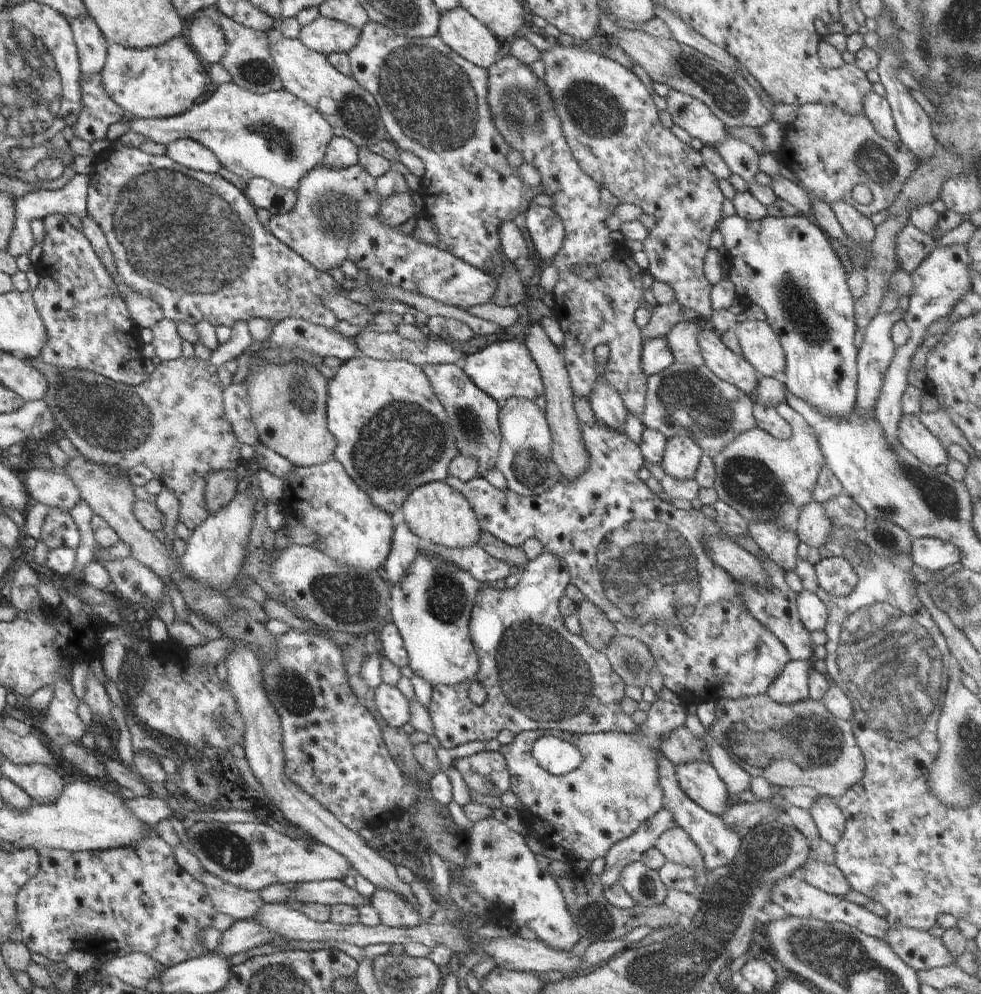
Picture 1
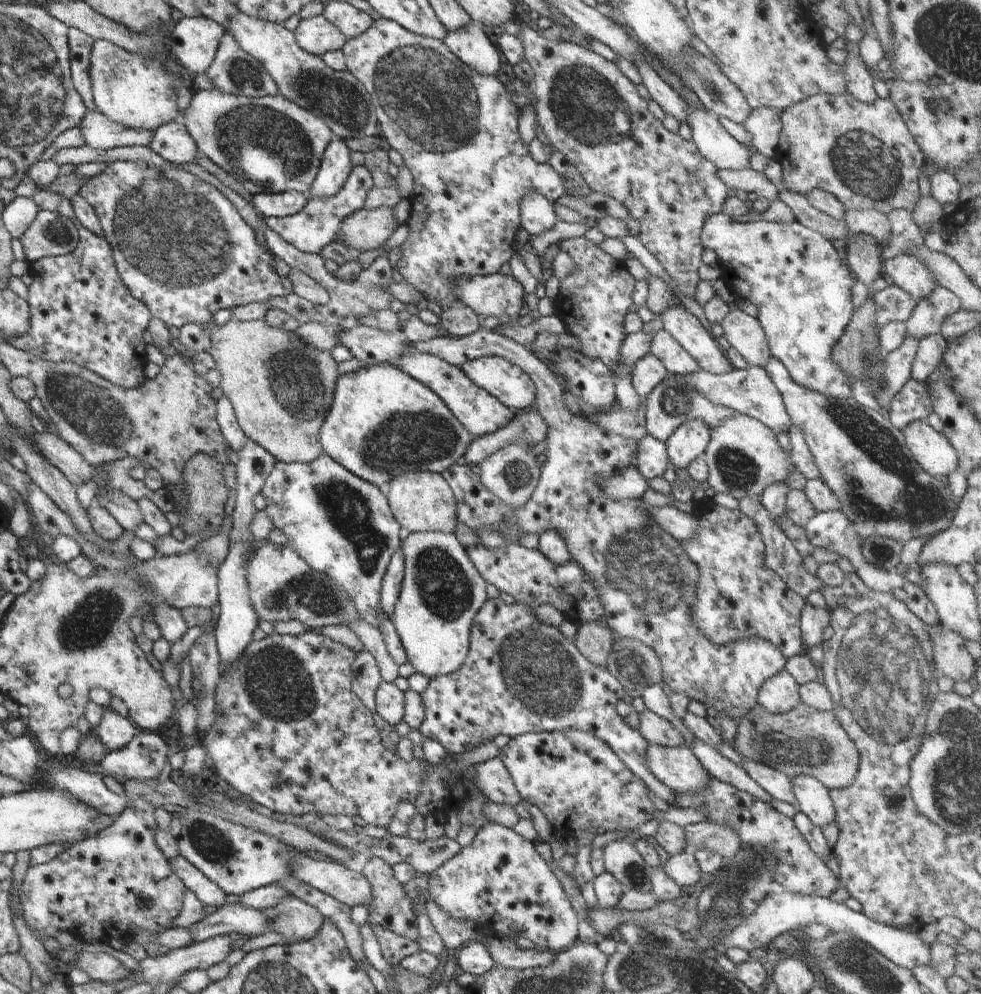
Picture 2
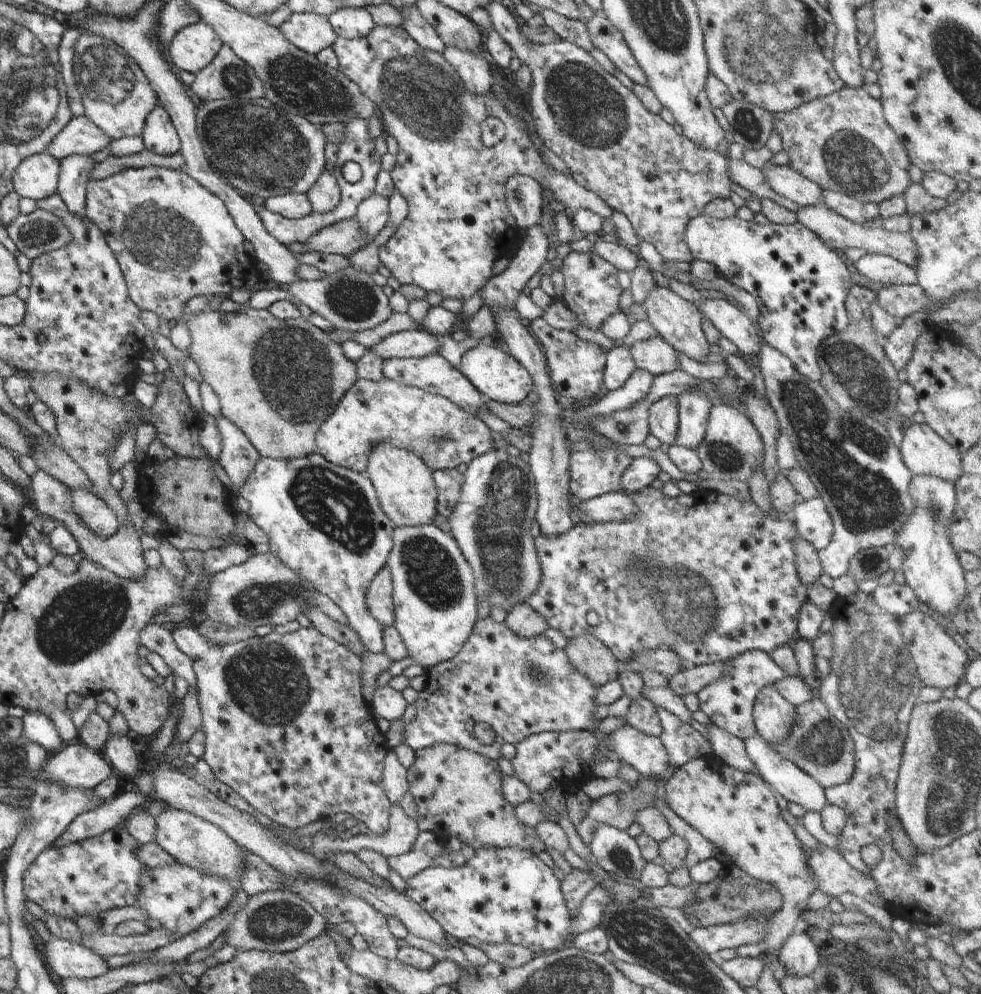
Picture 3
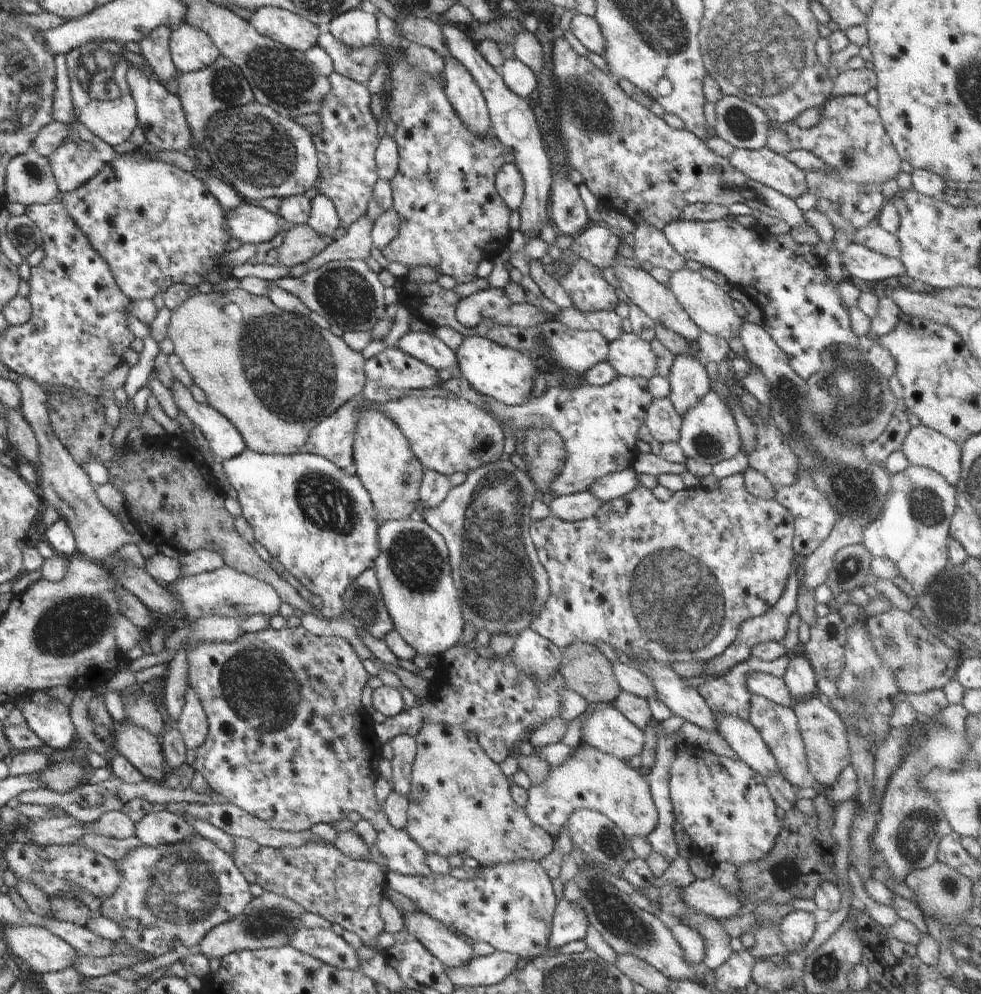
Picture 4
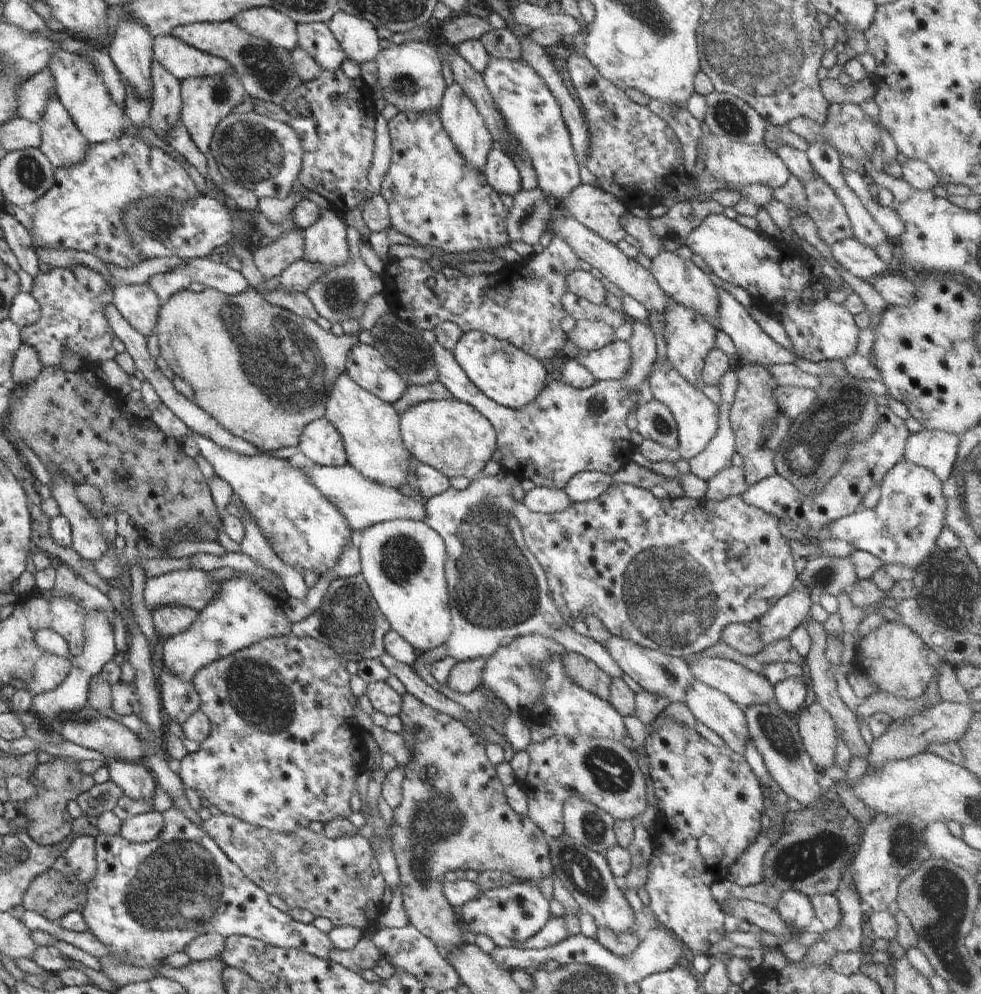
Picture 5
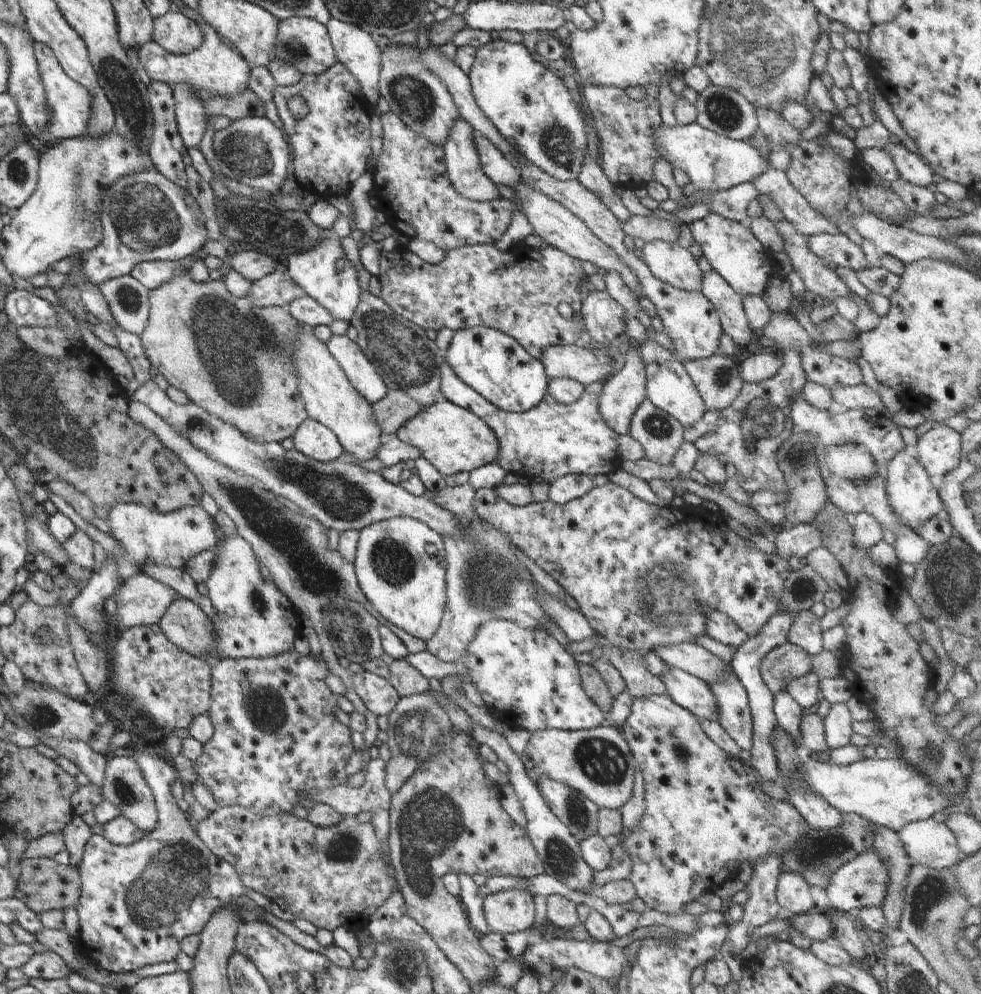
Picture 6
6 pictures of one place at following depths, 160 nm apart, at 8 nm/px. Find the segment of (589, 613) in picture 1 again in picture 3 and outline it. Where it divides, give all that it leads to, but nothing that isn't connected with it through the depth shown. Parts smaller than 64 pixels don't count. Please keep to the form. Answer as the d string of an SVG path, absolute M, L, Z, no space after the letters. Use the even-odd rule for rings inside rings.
M594 635L572 637L564 652L570 662L599 687L619 678L617 658L612 651Z

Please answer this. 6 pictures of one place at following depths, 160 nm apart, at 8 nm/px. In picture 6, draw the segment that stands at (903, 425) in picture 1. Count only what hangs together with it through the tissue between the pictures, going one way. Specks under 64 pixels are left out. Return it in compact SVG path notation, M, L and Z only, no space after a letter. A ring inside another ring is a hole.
M937 425L925 434L917 438L916 450L918 456L915 458L926 469L930 476L947 475L953 471L961 462L961 434L947 425Z

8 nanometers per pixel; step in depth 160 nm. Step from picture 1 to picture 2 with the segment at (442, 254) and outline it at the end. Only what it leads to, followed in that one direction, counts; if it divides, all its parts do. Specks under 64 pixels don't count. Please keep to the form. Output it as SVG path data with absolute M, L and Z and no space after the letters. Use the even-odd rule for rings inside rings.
M364 165L354 166L342 188L330 197L310 197L299 213L282 217L265 217L266 224L286 242L305 253L319 255L330 242L341 242L342 221L365 206L367 192L373 187L373 178ZM512 274L458 277L453 282L453 290L455 297L479 317L494 316L498 318L500 325L517 324L524 291Z

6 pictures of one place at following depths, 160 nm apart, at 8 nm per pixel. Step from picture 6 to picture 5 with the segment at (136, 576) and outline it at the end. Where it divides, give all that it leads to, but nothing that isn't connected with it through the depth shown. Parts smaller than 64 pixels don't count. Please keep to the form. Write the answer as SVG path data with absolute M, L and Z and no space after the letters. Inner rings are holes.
M203 570L172 571L153 579L147 578L145 603L151 612L156 607L182 605L199 613L218 596L221 584Z

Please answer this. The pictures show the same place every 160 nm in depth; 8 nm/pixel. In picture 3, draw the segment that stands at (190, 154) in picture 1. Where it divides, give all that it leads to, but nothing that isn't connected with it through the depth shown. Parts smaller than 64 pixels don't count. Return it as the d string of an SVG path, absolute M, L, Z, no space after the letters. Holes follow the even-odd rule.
M160 104L146 117L146 122L140 136L146 150L172 156L181 152L181 140L174 128L170 115Z

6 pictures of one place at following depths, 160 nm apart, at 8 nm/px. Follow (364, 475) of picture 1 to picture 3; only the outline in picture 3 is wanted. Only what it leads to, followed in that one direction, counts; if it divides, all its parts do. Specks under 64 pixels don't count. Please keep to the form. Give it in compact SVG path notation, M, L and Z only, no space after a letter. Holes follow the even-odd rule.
M383 377L379 381L356 379L340 399L336 410L322 423L315 436L317 453L328 462L365 474L374 446L386 443L415 454L431 470L456 469L462 462L492 451L491 430L478 417L471 416L450 399L435 395L415 386L398 384Z

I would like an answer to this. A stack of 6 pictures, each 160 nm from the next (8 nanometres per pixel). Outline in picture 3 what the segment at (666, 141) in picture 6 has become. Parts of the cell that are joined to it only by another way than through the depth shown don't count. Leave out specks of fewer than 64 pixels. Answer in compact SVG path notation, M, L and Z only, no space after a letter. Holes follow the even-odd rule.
M769 162L760 169L766 181L779 195L798 206L809 207L823 202L823 189L815 182L804 178L790 166L772 167Z

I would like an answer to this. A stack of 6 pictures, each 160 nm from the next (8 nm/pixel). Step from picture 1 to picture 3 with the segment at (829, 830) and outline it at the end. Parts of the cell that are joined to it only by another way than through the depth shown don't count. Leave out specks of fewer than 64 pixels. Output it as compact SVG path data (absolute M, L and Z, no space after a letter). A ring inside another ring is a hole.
M760 734L743 740L748 756L755 762L758 776L768 782L770 788L778 791L788 802L796 802L807 811L819 813L829 804L825 797L825 788L820 786L814 778L799 769L793 762L787 761L775 751L769 742Z

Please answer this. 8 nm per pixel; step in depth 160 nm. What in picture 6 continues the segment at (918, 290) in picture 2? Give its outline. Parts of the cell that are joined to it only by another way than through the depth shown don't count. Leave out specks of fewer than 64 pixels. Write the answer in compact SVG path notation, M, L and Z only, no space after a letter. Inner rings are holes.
M822 233L806 238L808 248L820 260L836 264L836 266L846 266L846 268L851 268L854 271L870 267L862 249L848 239L845 234L831 235Z

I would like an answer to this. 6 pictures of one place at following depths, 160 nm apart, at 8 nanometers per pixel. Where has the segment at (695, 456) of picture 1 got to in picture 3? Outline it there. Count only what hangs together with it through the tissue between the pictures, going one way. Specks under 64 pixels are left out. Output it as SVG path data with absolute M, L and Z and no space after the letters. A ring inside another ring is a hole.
M697 387L677 396L677 399L679 421L673 444L695 450L695 447L704 440L706 423L713 406Z

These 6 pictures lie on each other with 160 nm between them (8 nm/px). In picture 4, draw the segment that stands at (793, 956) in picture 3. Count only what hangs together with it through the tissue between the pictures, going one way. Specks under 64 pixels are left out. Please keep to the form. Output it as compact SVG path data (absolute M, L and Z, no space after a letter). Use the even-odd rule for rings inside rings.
M795 910L781 920L780 940L788 954L800 952L808 946L808 942L812 940L815 926L814 914L804 911Z

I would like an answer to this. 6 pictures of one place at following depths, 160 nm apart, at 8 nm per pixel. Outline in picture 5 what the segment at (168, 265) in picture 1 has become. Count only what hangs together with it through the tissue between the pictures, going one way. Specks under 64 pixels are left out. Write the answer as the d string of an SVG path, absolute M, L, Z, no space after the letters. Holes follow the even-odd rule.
M128 125L128 128L125 128L125 133L115 141L108 141L103 143L98 143L92 145L87 150L85 159L77 165L71 167L65 167L61 169L54 169L55 183L54 186L44 195L41 199L38 199L34 206L30 207L28 211L30 212L30 216L33 220L33 230L32 237L31 232L27 232L31 236L31 243L35 248L36 245L46 244L46 246L62 246L62 248L68 248L68 250L80 250L80 252L90 252L90 254L94 254L94 256L98 256L102 262L110 262L110 264L114 264L114 266L118 266L118 268L132 268L132 266L136 266L136 264L140 264L140 262L144 262L146 258L138 249L133 248L133 238L130 236L129 230L125 225L125 210L128 209L131 205L134 205L137 201L142 201L144 199L150 199L151 197L157 197L158 199L176 199L180 202L193 201L195 198L198 198L204 193L202 193L198 186L192 181L192 178L186 170L176 160L173 160L168 153L162 151L162 149L158 147L150 147L143 144L142 141L136 139L136 134L140 132L140 129L134 128Z

